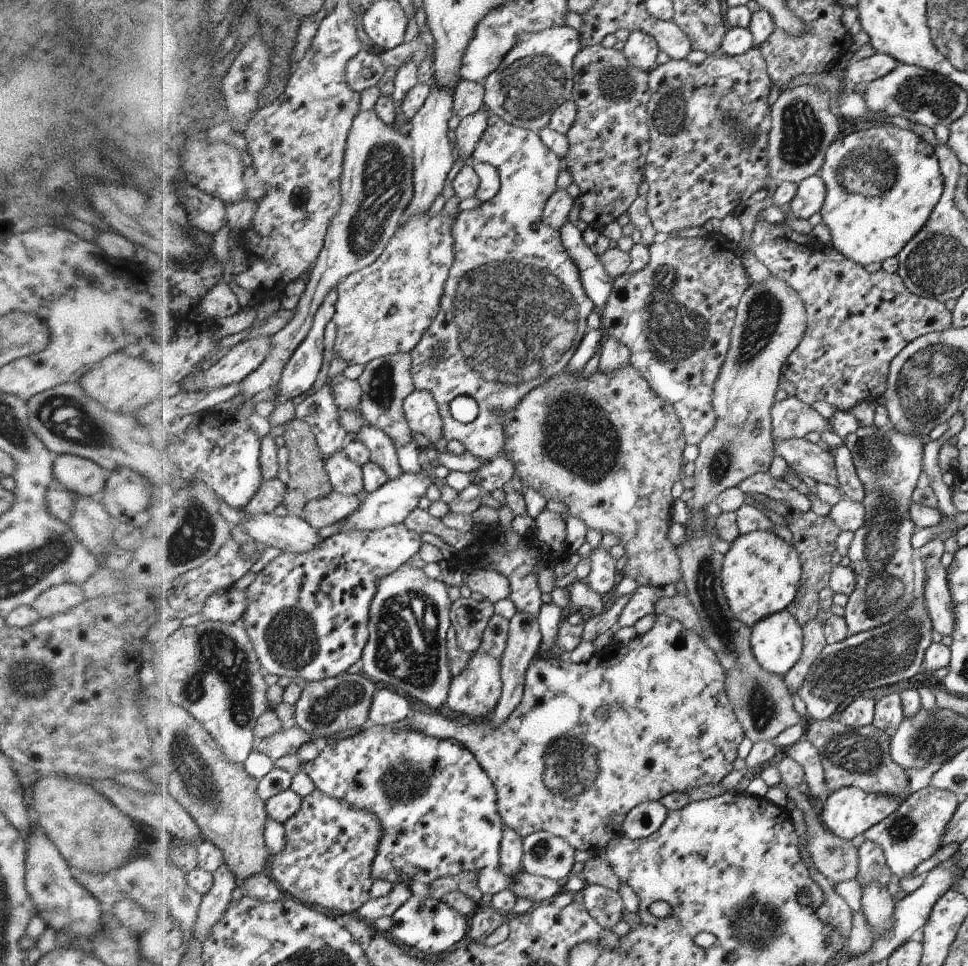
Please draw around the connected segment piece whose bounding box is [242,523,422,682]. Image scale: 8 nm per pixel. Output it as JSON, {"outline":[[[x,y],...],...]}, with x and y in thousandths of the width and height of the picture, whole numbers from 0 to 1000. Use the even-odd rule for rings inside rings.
{"outline":[[[418,541],[405,543],[387,550],[370,550],[351,551],[337,558],[329,568],[319,572],[298,572],[292,570],[288,577],[277,583],[263,598],[263,601],[254,610],[257,616],[257,626],[254,636],[250,641],[253,642],[258,658],[261,660],[261,666],[268,675],[270,686],[273,688],[273,694],[276,697],[286,698],[289,700],[299,700],[300,702],[308,702],[311,700],[317,705],[332,705],[343,701],[348,701],[353,697],[362,694],[370,683],[375,683],[377,671],[380,669],[383,661],[382,639],[385,621],[392,613],[392,602],[408,590],[416,587],[419,581],[430,578],[436,561],[434,553],[419,547]]]}

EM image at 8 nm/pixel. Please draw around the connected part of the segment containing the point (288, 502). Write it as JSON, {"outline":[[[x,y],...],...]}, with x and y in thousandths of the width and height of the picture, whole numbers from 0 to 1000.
{"outline":[[[306,432],[299,437],[294,444],[292,460],[298,464],[300,497],[298,498],[299,508],[295,510],[294,524],[300,532],[313,535],[316,523],[324,517],[330,517],[346,507],[342,491],[338,486],[338,478],[332,468],[329,452],[322,443],[322,440],[310,432]]]}

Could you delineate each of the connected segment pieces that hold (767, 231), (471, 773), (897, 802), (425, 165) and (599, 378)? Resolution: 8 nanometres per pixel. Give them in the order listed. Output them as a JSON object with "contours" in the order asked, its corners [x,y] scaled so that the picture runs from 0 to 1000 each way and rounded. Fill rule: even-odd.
{"contours":[[[[782,224],[782,229],[780,230],[780,235],[776,242],[776,248],[777,261],[779,261],[781,267],[795,280],[796,286],[801,289],[811,291],[816,298],[819,298],[824,303],[824,306],[827,307],[832,314],[832,320],[835,324],[835,342],[822,362],[815,369],[814,375],[811,376],[810,384],[808,384],[808,387],[816,394],[816,398],[820,398],[820,402],[822,402],[821,410],[829,416],[839,419],[843,415],[853,415],[861,421],[866,420],[866,424],[868,425],[876,425],[882,419],[893,416],[893,414],[905,417],[907,411],[912,411],[917,404],[918,381],[921,379],[924,371],[926,371],[934,360],[938,359],[944,351],[965,343],[976,343],[983,337],[983,323],[977,320],[976,314],[971,313],[969,310],[948,306],[940,302],[940,299],[935,295],[935,291],[931,289],[931,286],[927,282],[916,283],[909,278],[904,283],[897,283],[890,274],[875,268],[862,256],[846,253],[839,244],[820,240],[820,237],[817,237],[810,231],[794,232],[793,230],[783,230]]],[[[383,748],[382,752],[376,754],[375,758],[372,757],[371,761],[364,761],[350,767],[341,767],[338,771],[334,771],[329,785],[314,791],[314,798],[322,805],[326,816],[333,818],[338,823],[358,829],[366,836],[390,844],[396,853],[396,866],[392,883],[385,894],[385,904],[388,912],[403,912],[408,916],[417,914],[425,916],[429,911],[433,911],[438,913],[438,915],[444,915],[448,910],[458,907],[469,907],[477,902],[486,902],[495,906],[495,920],[499,925],[511,927],[519,921],[528,921],[534,930],[545,930],[545,932],[550,932],[554,936],[569,934],[570,930],[581,922],[582,914],[566,908],[543,904],[541,901],[537,902],[533,907],[524,906],[518,902],[515,872],[521,864],[522,853],[518,848],[518,842],[513,837],[512,813],[506,807],[504,800],[498,795],[498,791],[489,782],[489,778],[486,778],[486,775],[481,774],[480,771],[473,770],[471,765],[455,765],[449,762],[440,762],[438,758],[425,756],[424,753],[420,754],[417,749],[399,752]]],[[[886,815],[869,816],[857,821],[857,824],[850,830],[849,849],[857,861],[870,869],[879,871],[880,867],[898,859],[906,854],[916,845],[923,843],[931,834],[933,824],[920,825],[914,822],[896,821]]],[[[451,86],[445,89],[443,101],[439,104],[436,112],[423,124],[424,145],[427,145],[427,205],[419,214],[415,232],[429,223],[442,220],[442,215],[450,207],[450,203],[458,198],[463,178],[470,168],[468,148],[463,144],[463,124],[469,118],[469,94],[457,94]]],[[[649,375],[638,380],[632,385],[625,386],[620,382],[610,387],[606,391],[601,388],[601,383],[595,387],[585,385],[576,386],[571,391],[560,396],[552,404],[548,405],[541,414],[531,421],[530,424],[520,429],[520,439],[522,440],[522,460],[517,470],[526,473],[532,482],[532,490],[540,503],[550,503],[564,516],[574,520],[580,520],[586,529],[593,536],[599,537],[607,548],[620,550],[624,553],[634,553],[639,561],[646,565],[647,584],[642,590],[644,597],[655,599],[660,607],[674,606],[686,608],[689,605],[696,605],[702,598],[702,580],[698,573],[698,567],[690,559],[690,547],[692,547],[692,530],[694,530],[694,513],[692,507],[696,499],[702,497],[702,487],[705,487],[705,466],[709,464],[709,449],[707,439],[695,418],[688,416],[676,405],[673,398],[667,393],[667,389],[659,383],[653,376]]]]}

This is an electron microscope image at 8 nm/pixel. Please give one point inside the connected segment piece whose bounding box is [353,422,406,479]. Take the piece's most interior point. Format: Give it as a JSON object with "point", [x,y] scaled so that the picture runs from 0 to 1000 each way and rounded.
{"point":[398,467]}

